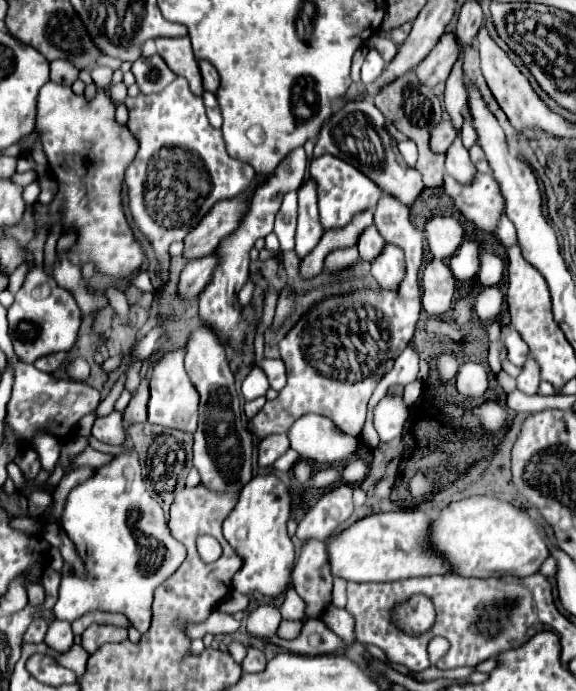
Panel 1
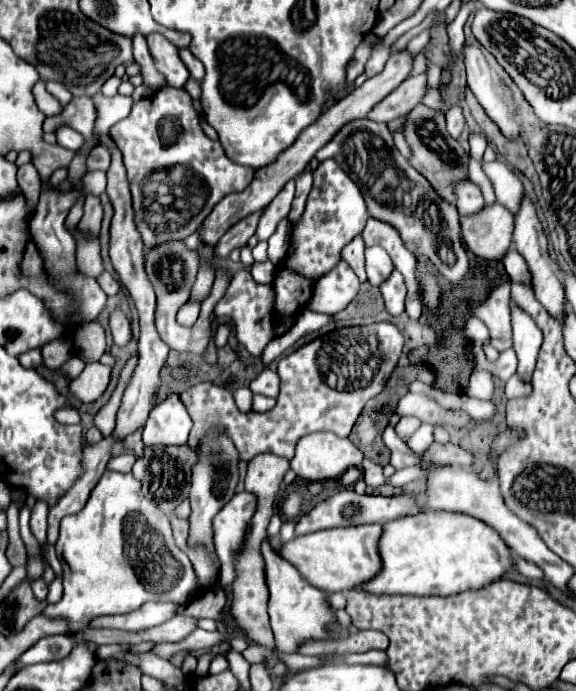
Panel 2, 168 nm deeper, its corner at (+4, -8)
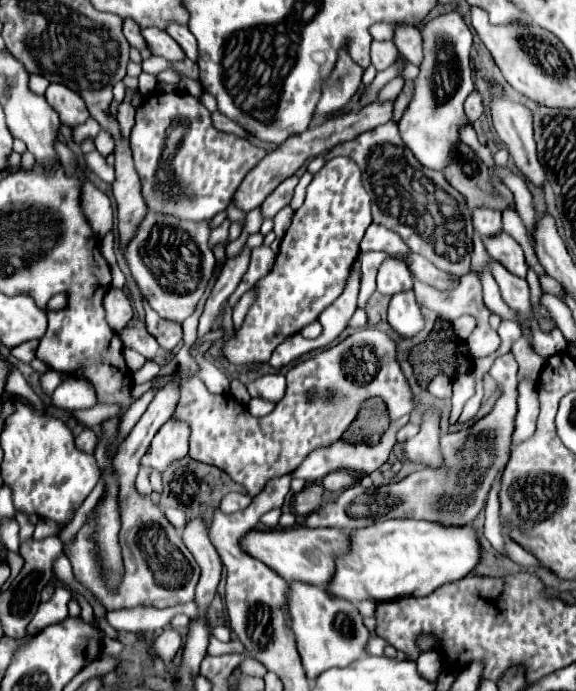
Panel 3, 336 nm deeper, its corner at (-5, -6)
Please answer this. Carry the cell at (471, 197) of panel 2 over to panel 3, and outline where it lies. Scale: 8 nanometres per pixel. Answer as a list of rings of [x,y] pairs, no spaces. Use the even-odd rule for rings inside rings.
[[[476,208],[472,212],[474,220],[474,230],[484,238],[496,236],[502,232],[502,214],[500,212],[490,212],[490,208]]]

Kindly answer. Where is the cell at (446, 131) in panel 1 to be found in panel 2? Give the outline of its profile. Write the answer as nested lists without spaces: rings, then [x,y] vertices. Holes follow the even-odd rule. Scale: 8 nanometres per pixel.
[[[459,106],[449,108],[449,112],[445,114],[445,118],[447,118],[447,132],[449,132],[449,136],[459,138],[461,130],[463,130],[463,126],[465,126],[465,120],[463,120],[463,112],[461,112],[461,108],[459,108]]]

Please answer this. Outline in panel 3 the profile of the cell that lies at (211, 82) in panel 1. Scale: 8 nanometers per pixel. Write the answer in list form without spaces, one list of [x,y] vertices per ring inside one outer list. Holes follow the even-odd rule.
[[[170,22],[170,24],[166,26],[166,32],[180,44],[180,48],[184,50],[184,54],[186,54],[192,62],[196,62],[196,40],[194,40],[194,36],[190,34],[188,26]]]

